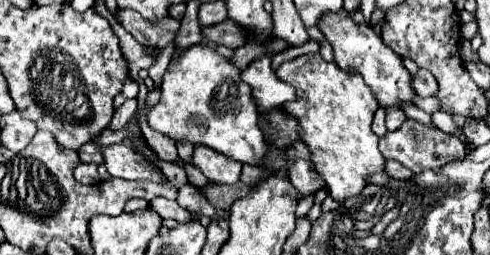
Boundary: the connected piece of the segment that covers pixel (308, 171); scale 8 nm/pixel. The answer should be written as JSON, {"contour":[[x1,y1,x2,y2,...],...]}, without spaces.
{"contour":[[294,144,292,148,288,148,288,156,296,160,294,168,290,168,290,180,298,188,300,194,314,194,320,188,324,188,326,182,316,172,310,150,306,150,306,148,308,146,304,146,304,144]]}

